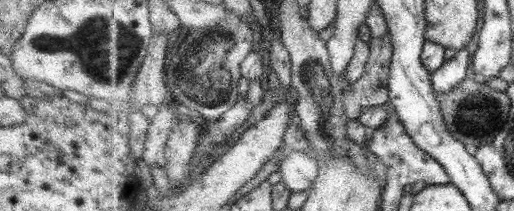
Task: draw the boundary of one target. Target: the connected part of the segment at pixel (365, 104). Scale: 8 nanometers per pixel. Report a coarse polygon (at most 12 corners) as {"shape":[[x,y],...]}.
{"shape":[[391,33],[370,38],[362,77],[344,92],[347,116],[390,98]]}

